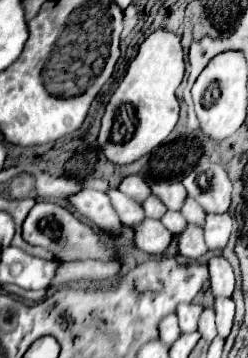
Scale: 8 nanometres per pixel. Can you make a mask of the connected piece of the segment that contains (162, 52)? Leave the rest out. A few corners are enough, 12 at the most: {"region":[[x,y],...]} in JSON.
{"region":[[155,29],[111,95],[99,147],[127,165],[179,119],[181,37]]}

